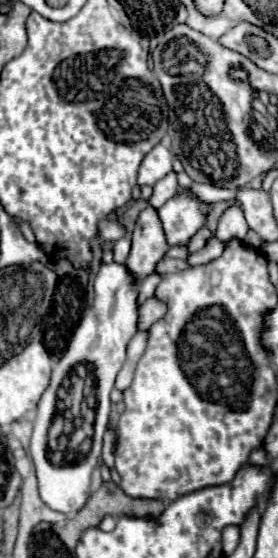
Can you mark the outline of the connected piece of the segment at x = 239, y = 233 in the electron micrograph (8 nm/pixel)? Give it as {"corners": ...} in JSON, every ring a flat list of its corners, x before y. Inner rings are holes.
{"corners":[[230,207,222,213,220,221,218,221,218,229,216,229,216,235,224,241,236,237,236,239,244,239,246,233,250,231,246,219,244,219,244,213,240,207]]}

